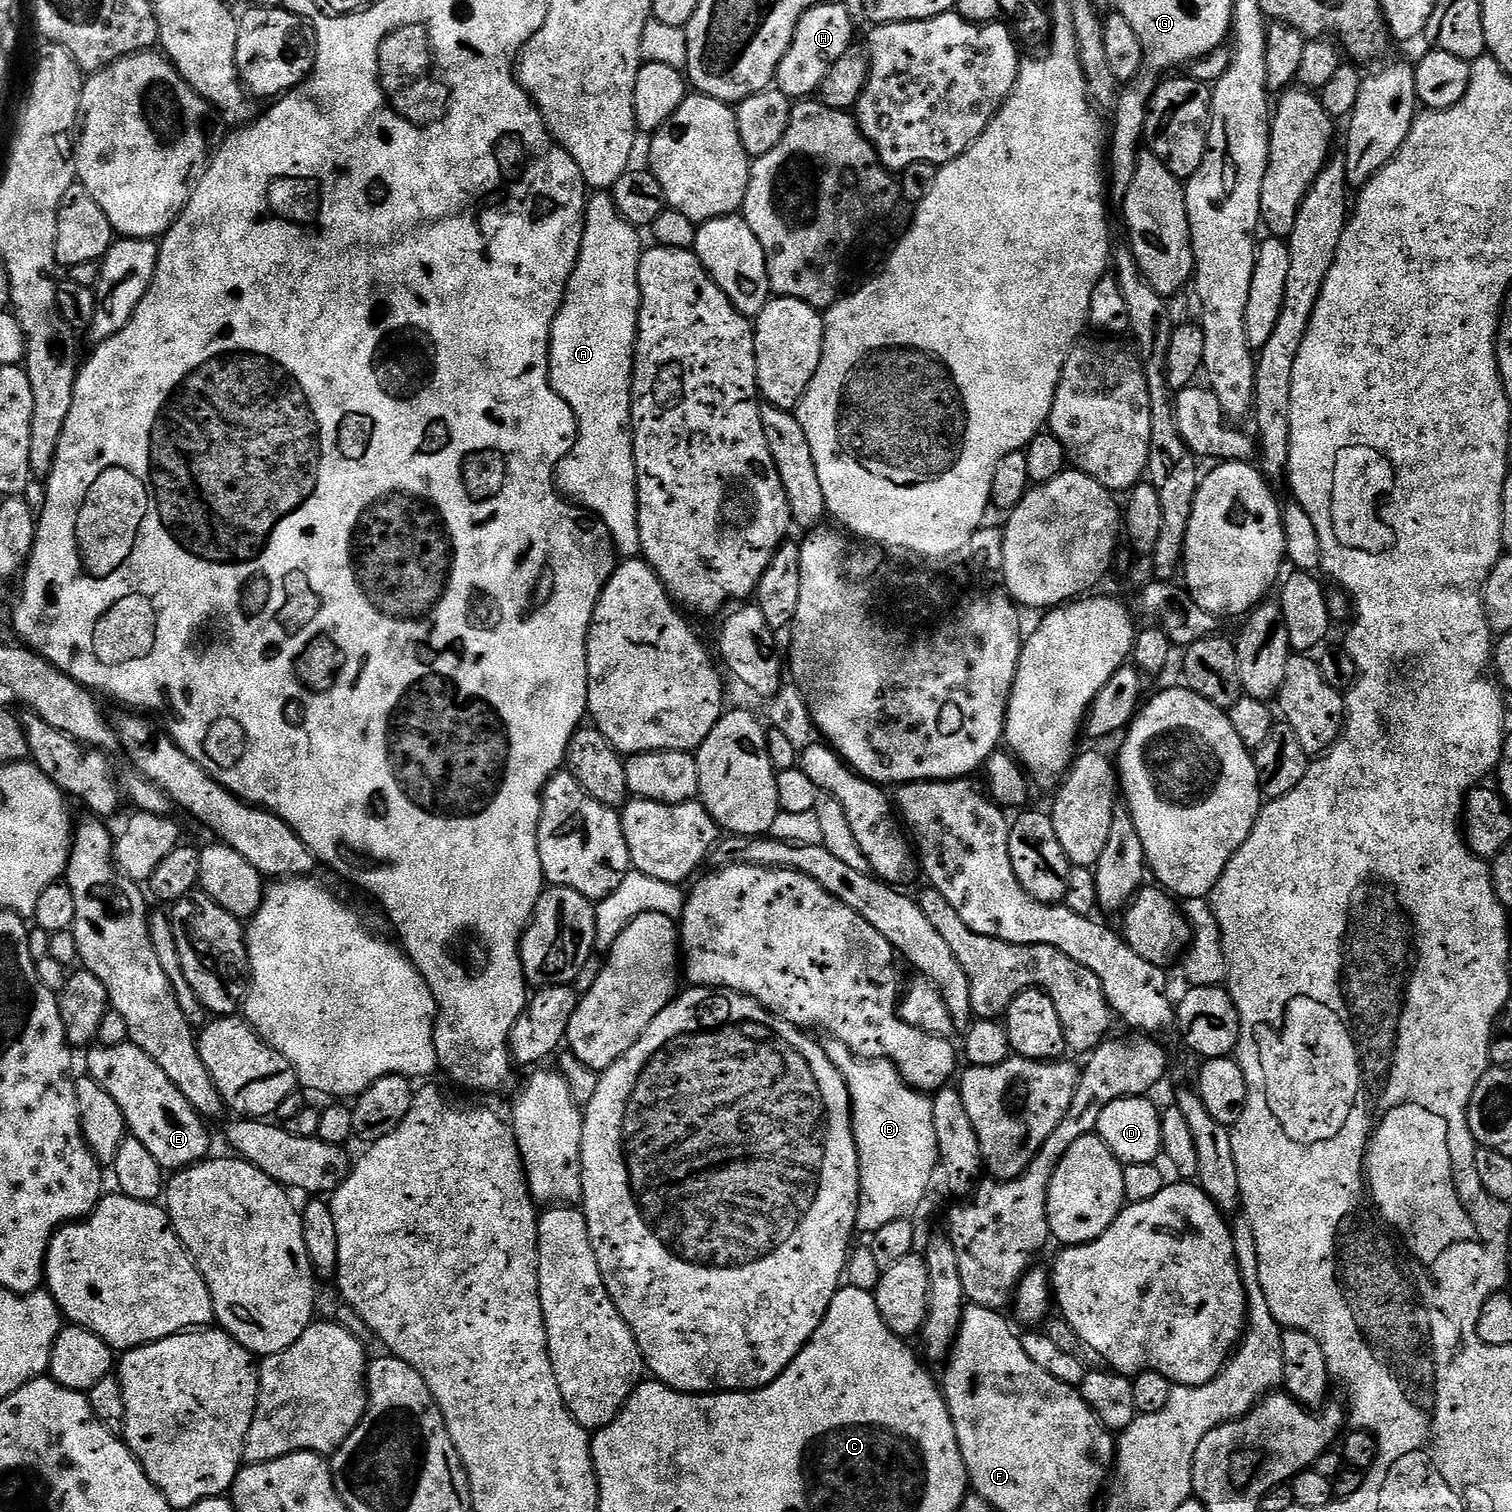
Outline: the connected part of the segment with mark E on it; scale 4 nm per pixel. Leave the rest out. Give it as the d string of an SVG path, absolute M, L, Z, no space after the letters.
M130 1042L118 1046L96 1046L88 1054L87 1075L98 1082L102 1090L114 1098L114 1102L118 1102L118 1110L122 1110L124 1115L125 1129L138 1138L146 1150L150 1150L150 1155L160 1163L161 1168L191 1168L209 1159L208 1147L212 1140L204 1125L207 1124L205 1117L199 1116L194 1106L186 1102L182 1090L178 1090L178 1086L166 1078L165 1072L160 1069L158 1062L154 1062L154 1058L150 1058L150 1054Z

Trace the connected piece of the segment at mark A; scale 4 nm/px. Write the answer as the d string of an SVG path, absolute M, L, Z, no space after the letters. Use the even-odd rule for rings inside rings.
M596 190L587 197L584 206L584 233L582 234L580 256L576 260L572 277L568 279L568 289L564 291L564 300L561 302L558 314L552 323L552 351L548 353L548 374L552 389L565 400L570 406L570 410L574 410L578 425L574 446L558 462L554 483L569 501L583 506L607 526L612 535L612 544L616 548L617 557L620 558L636 558L641 555L640 531L638 530L638 494L636 493L636 459L634 458L634 442L632 441L632 363L636 361L636 331L640 317L638 266L640 265L642 251L640 236L636 232L639 231L627 220L620 217L620 211L616 209L616 203L613 202L607 191Z

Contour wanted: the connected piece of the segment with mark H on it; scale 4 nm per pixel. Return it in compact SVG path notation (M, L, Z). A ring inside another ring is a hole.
M821 2L806 10L794 30L790 46L778 62L775 87L790 98L808 98L819 93L822 78L830 74L830 66L834 66L834 62L838 62L838 58L842 58L842 54L846 54L853 44L852 16L846 5Z

